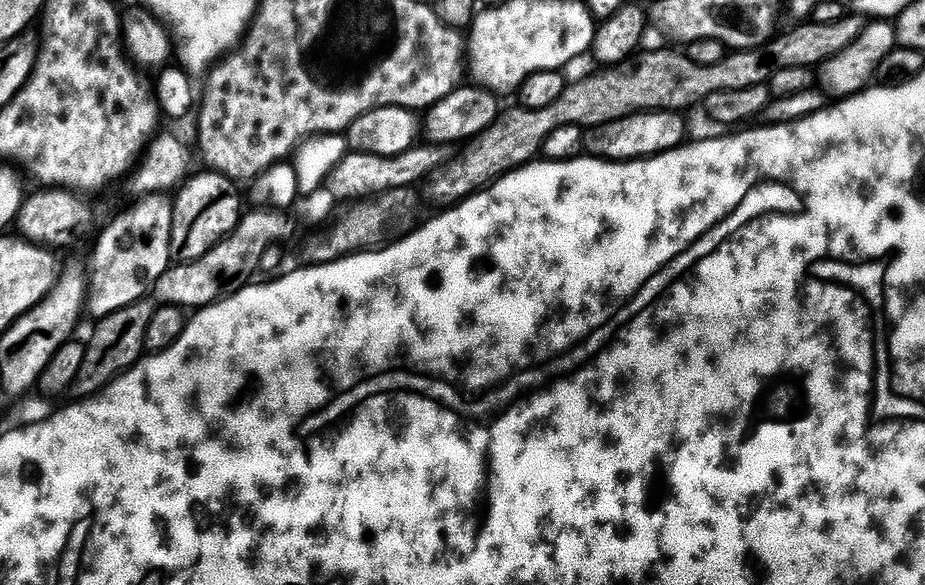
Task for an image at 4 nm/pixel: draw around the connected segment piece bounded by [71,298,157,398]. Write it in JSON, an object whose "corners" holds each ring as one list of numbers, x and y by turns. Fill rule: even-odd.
{"corners":[[145,298,118,310,114,314,103,317,96,328,96,333,86,340,82,370,78,370,78,378,72,383,71,391,80,398,94,396,108,387,122,372,127,372,137,360,145,355,144,339,146,326,150,326,150,318,156,313,157,305]]}

